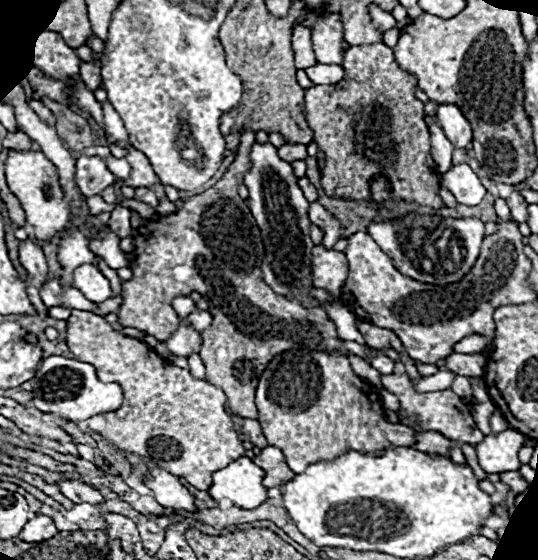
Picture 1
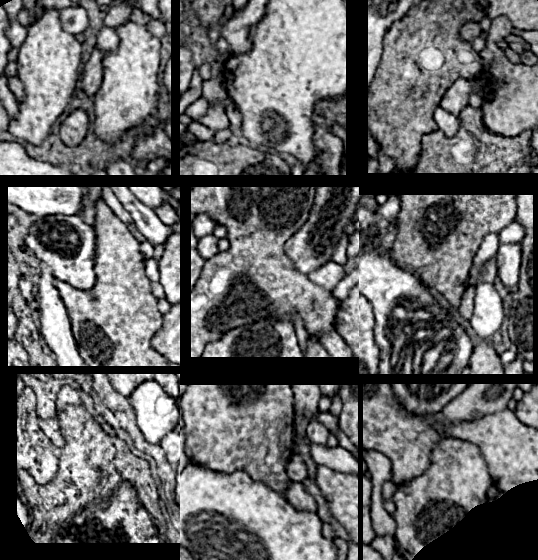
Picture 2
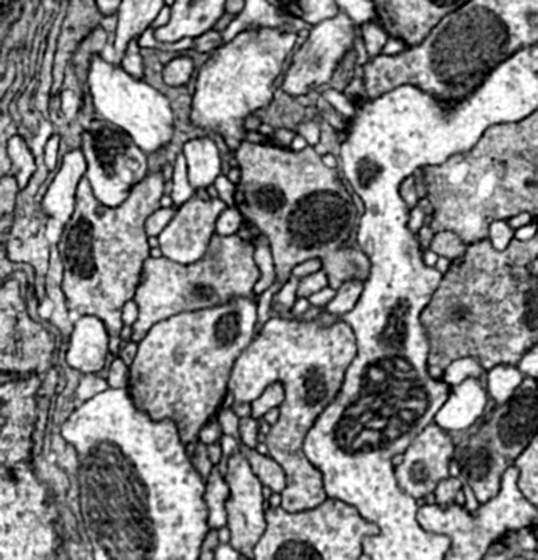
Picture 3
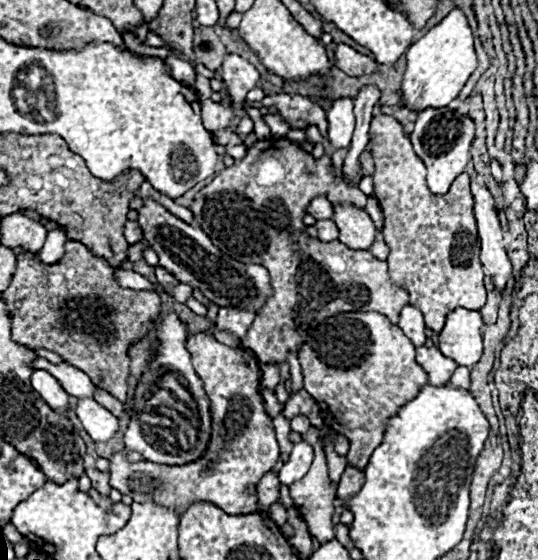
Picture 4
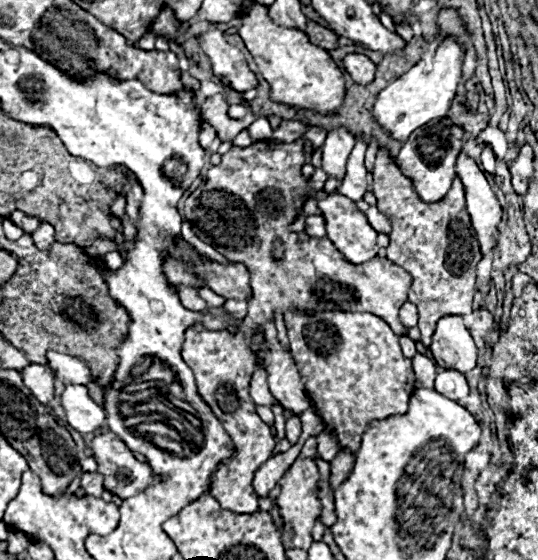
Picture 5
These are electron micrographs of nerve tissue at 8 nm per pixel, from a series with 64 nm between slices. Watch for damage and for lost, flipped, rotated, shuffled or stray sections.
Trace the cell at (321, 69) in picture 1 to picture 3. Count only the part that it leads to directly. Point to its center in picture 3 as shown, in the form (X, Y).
(501, 233)

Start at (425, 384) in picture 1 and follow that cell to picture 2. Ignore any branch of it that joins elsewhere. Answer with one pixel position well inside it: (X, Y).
(339, 459)

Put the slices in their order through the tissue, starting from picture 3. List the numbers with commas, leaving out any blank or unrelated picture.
3, 5, 2, 4, 1

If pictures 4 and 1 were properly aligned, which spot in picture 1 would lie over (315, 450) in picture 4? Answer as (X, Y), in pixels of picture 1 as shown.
(406, 391)

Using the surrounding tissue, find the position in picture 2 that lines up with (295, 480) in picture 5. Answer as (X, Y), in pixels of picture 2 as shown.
(345, 478)

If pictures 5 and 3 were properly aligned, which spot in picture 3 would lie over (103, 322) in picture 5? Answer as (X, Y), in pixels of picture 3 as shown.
(434, 322)

